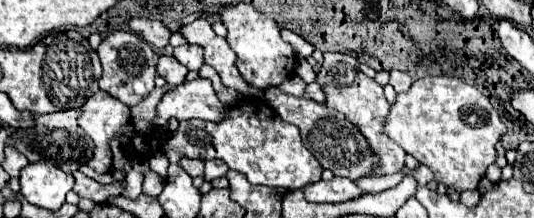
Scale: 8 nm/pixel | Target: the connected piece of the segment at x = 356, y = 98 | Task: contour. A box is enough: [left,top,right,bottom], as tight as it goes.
[317,53,407,177]

